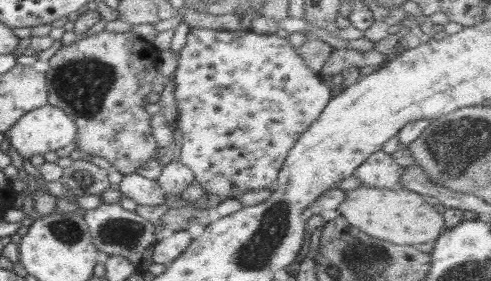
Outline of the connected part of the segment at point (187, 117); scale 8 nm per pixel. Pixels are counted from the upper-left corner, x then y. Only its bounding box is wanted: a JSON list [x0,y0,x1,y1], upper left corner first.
[172,27,332,200]

